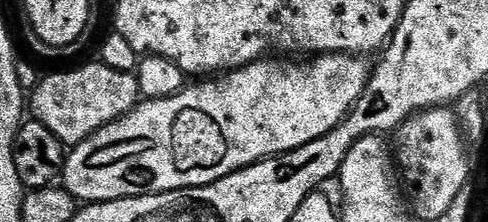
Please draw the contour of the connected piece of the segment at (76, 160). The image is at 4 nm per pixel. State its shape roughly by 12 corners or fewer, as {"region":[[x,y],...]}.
{"region":[[360,56],[142,100],[65,158],[96,203],[210,185],[344,121]]}

